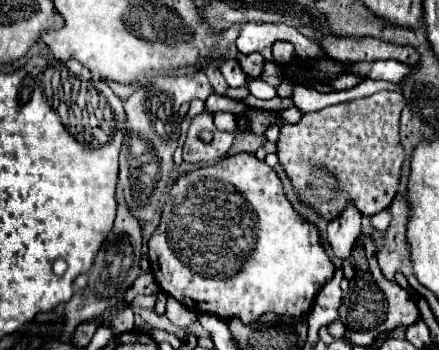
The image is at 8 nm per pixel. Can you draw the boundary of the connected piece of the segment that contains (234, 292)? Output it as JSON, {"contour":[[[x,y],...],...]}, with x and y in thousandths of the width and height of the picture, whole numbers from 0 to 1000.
{"contour":[[[535,437],[481,477],[444,483],[394,523],[367,637],[339,683],[339,746],[362,820],[426,871],[431,889],[472,889],[503,911],[544,906],[554,923],[576,923],[613,889],[699,906],[718,843],[763,786],[727,654],[667,597],[626,483],[572,437]]]}

